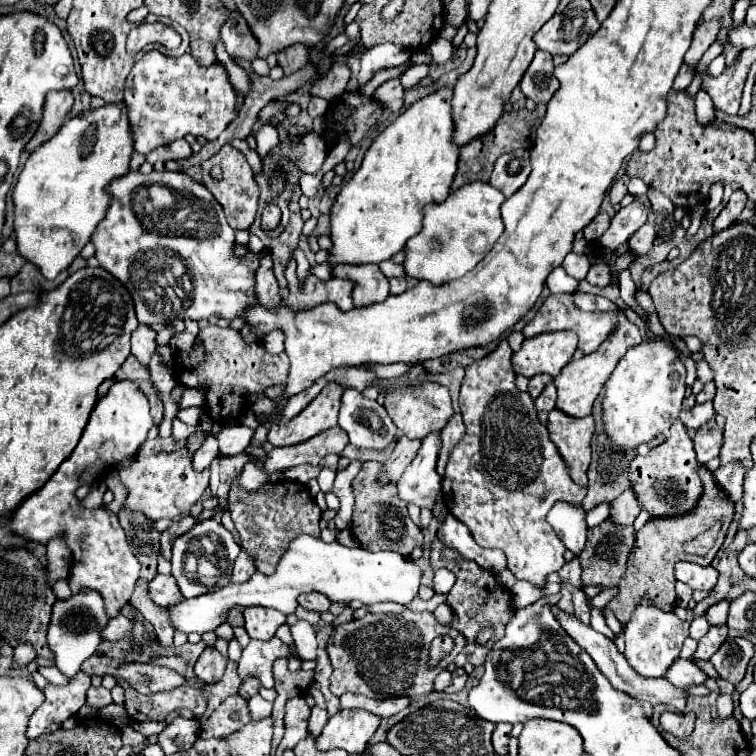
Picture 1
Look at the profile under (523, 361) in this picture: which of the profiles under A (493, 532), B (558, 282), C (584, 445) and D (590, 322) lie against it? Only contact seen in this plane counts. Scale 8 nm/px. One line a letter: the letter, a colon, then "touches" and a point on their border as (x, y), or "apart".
A: touches (512, 365)
B: apart
C: apart
D: touches (558, 331)

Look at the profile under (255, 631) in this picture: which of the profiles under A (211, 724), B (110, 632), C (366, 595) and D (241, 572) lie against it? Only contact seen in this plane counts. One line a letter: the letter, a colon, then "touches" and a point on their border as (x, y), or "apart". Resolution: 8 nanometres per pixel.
A: apart
B: apart
C: touches (267, 607)
D: apart

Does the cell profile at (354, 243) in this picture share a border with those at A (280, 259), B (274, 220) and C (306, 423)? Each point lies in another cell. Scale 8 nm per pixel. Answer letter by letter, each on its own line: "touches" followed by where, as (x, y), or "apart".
A: apart
B: apart
C: apart

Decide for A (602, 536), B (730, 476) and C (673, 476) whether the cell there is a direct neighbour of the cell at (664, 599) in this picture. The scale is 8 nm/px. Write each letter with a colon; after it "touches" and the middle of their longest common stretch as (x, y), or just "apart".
A: touches (627, 559)
B: touches (721, 488)
C: touches (693, 506)

